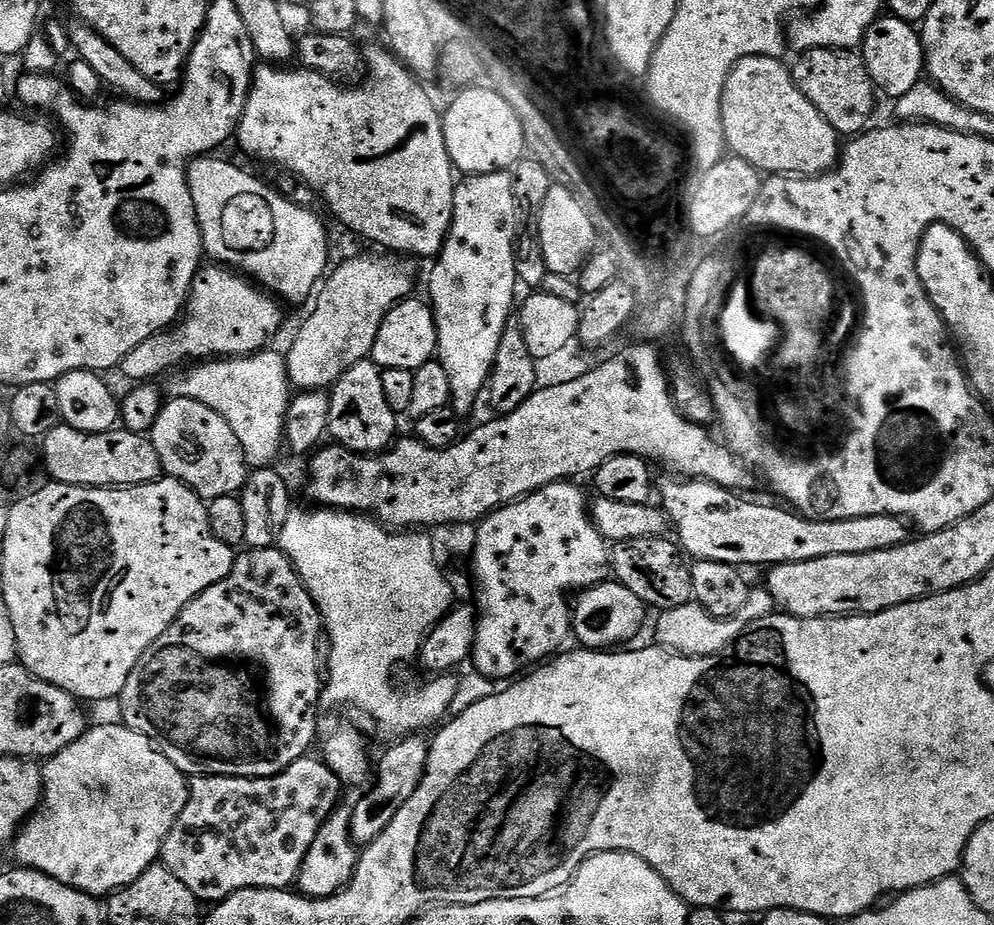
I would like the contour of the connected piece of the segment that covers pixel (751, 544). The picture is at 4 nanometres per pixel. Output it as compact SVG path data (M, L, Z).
M668 478L659 481L658 500L665 512L681 549L693 561L709 560L710 562L726 562L737 566L744 564L793 564L794 562L810 562L814 558L834 558L834 554L870 554L874 550L890 549L902 545L910 538L909 525L903 517L890 515L863 516L846 520L808 520L791 509L758 504L746 500L737 491L724 488L720 484L711 484L708 480L691 478Z

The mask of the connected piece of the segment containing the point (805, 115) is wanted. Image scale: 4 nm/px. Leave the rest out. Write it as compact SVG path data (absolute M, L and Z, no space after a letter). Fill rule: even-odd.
M747 56L732 68L726 78L720 99L724 127L724 143L733 157L740 157L764 174L819 176L831 172L842 155L842 140L836 131L818 114L818 110L798 90L792 80L789 65L774 56Z

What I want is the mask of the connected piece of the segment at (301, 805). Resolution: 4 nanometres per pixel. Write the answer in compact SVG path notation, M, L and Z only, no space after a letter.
M305 758L294 762L287 770L280 772L276 776L194 776L191 777L188 785L188 801L182 810L182 814L178 818L178 822L174 822L174 826L170 830L170 834L166 838L166 842L160 851L160 860L165 868L170 870L170 874L174 874L174 878L179 878L186 890L190 890L190 894L194 894L197 900L201 902L219 902L230 898L235 892L240 892L243 888L278 888L285 887L284 880L288 882L295 881L296 875L300 872L302 862L306 858L306 850L310 850L310 842L312 837L316 835L316 829L322 826L322 822L326 822L326 818L341 803L340 791L342 785L340 780L334 773L328 769L323 759Z

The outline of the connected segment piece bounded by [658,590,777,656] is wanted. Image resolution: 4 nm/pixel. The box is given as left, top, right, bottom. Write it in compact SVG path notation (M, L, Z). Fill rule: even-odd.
M766 590L753 591L748 597L746 606L742 606L738 619L715 620L701 604L695 602L686 606L665 608L660 616L659 647L680 653L682 656L712 656L716 652L728 647L737 638L744 635L745 626L755 625L756 621L773 615L777 607L775 598ZM742 622L744 625L740 625Z

